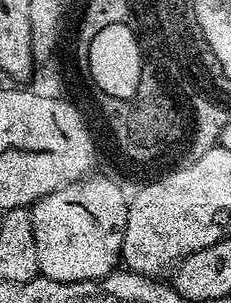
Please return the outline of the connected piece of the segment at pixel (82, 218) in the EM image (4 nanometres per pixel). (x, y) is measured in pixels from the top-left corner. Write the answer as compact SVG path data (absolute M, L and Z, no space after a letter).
M94 176L52 191L30 209L41 276L64 283L98 281L119 268L128 202L117 180Z

